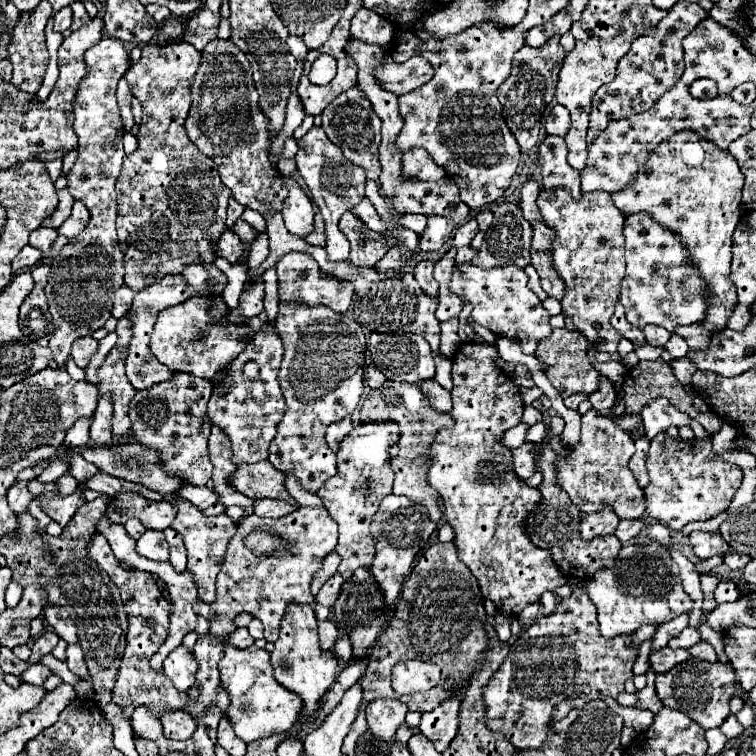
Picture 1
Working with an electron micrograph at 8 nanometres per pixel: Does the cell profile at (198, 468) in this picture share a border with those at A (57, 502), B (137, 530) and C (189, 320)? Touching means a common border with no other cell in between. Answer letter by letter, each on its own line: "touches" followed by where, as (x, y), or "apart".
A: apart
B: apart
C: touches (194, 375)

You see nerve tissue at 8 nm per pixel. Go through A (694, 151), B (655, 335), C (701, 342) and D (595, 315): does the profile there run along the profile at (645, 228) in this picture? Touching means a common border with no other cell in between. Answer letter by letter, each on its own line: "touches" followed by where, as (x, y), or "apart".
A: touches (686, 252)
B: touches (657, 325)
C: touches (685, 324)
D: touches (624, 257)

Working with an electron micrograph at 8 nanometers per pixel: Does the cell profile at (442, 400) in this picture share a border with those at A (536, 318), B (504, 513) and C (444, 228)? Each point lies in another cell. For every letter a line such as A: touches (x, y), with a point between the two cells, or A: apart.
A: apart
B: touches (451, 401)
C: apart

